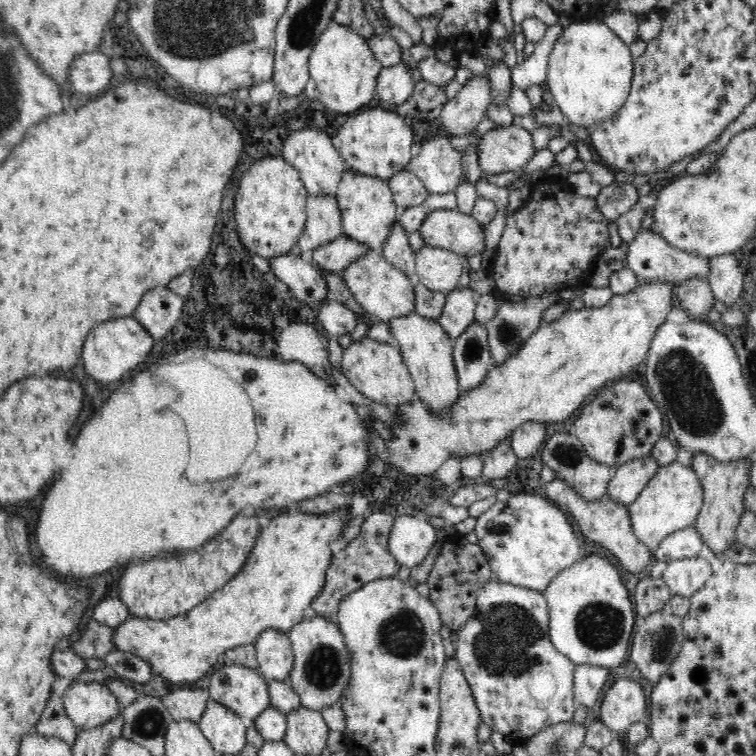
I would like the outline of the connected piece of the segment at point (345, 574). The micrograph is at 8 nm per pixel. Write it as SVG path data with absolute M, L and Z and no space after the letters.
M376 508L376 512L366 518L360 533L346 544L344 550L331 556L322 592L311 602L311 613L333 618L341 600L345 599L352 591L363 587L368 581L374 579L398 577L400 566L387 550L388 533L394 519L395 517L389 511Z

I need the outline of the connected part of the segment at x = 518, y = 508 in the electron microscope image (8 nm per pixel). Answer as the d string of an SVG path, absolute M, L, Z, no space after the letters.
M518 494L506 502L496 501L478 516L474 531L495 580L542 593L558 572L582 558L582 544L574 534L570 516L534 494Z

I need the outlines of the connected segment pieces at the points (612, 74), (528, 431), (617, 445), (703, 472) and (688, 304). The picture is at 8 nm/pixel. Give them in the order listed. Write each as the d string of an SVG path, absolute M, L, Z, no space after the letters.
M601 19L571 23L556 39L545 84L568 124L592 129L618 112L631 89L633 60L625 42Z
M528 420L512 432L510 446L519 460L531 458L546 442L546 423Z
M633 376L604 386L594 400L580 410L578 418L574 420L571 426L570 434L576 435L580 439L591 460L614 468L629 463L630 460L650 456L654 444L660 440L660 437L664 436L662 434L663 421L664 416L657 404L654 404L654 401L650 398L645 384L639 378Z
M704 453L698 454L691 461L690 467L703 488L703 503L694 525L705 546L714 554L728 552L728 548L737 540L736 530L745 511L743 498L745 490L750 487L749 470L752 463L753 458L721 463Z
M694 276L690 280L683 281L677 285L676 294L680 307L688 313L690 318L699 318L714 308L714 293L708 279L702 280Z

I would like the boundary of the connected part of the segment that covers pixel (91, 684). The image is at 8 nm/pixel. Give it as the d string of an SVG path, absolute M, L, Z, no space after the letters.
M60 677L56 680L52 691L61 696L60 698L64 703L65 714L74 722L74 725L76 725L79 730L89 730L103 726L122 714L116 696L114 696L105 685L89 679L68 681Z

